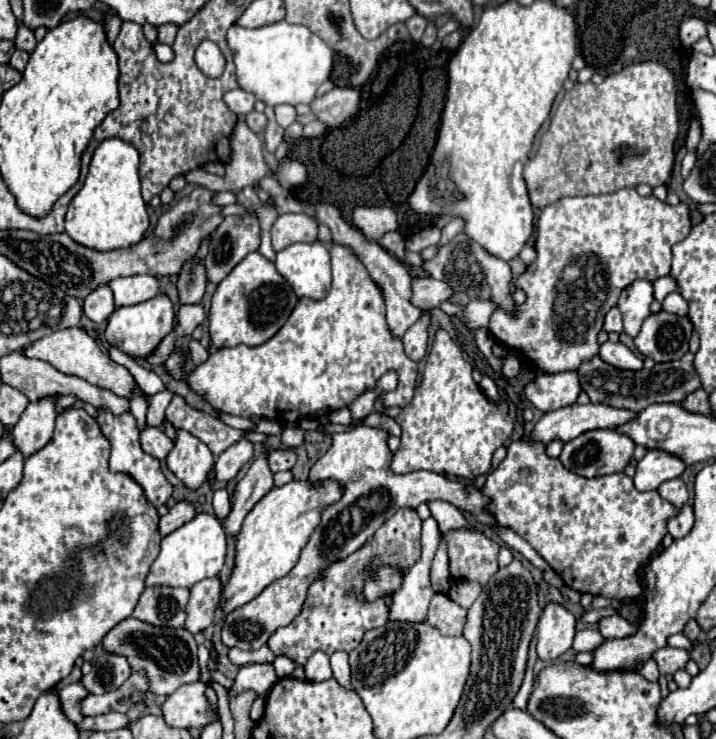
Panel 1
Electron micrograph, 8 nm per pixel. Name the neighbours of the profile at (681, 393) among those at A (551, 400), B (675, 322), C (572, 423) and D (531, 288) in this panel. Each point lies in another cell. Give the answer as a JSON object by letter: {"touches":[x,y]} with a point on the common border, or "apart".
{"A":{"touches":[578,380]},"B":{"touches":[672,360]},"C":{"touches":[613,407]},"D":{"touches":[585,360]}}

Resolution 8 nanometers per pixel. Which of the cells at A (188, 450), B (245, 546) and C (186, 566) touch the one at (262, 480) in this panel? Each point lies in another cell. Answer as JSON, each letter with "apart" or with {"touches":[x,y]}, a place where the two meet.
{"A":"apart","B":{"touches":[251,509]},"C":{"touches":[223,527]}}

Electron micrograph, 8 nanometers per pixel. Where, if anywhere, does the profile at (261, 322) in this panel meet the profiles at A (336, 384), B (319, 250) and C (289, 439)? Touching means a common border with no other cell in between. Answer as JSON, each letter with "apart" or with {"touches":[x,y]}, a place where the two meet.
{"A":{"touches":[265,341]},"B":{"touches":[286,281]},"C":"apart"}

